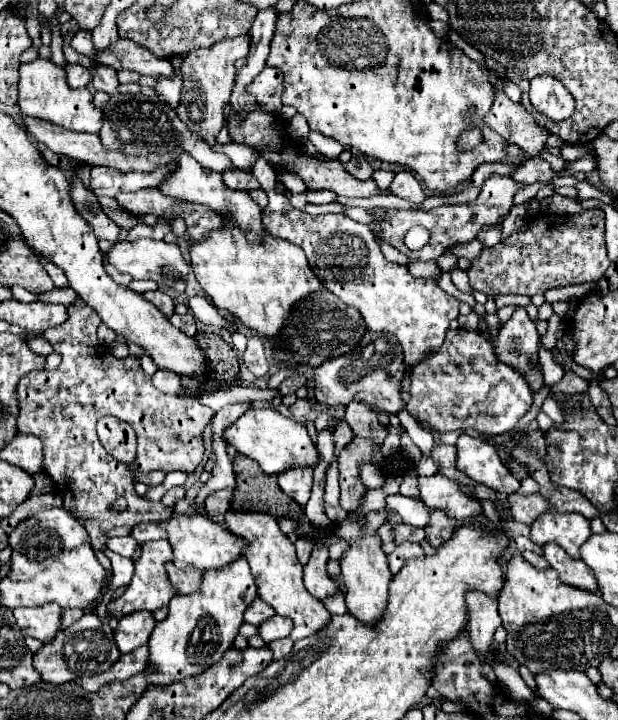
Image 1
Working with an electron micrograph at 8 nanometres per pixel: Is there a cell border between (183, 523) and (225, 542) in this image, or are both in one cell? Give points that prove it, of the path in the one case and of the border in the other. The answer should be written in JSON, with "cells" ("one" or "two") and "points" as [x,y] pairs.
{"cells":"one","points":[[192,541],[223,547]]}

